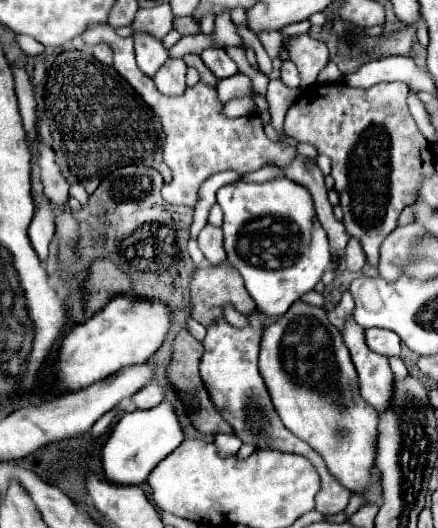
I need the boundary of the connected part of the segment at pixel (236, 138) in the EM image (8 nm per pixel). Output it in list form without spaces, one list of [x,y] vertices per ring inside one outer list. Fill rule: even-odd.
[[[93,25],[83,33],[83,41],[89,45],[95,45],[97,41],[107,43],[115,53],[115,69],[137,89],[141,99],[157,113],[163,125],[165,133],[165,145],[163,145],[163,161],[173,173],[173,179],[163,185],[161,195],[167,203],[173,205],[197,205],[197,193],[205,179],[211,175],[235,169],[241,175],[257,171],[269,163],[277,167],[289,165],[289,161],[297,155],[295,149],[285,149],[285,145],[271,141],[265,135],[264,126],[258,115],[245,115],[239,119],[225,119],[221,115],[221,103],[217,101],[217,93],[213,87],[205,83],[197,83],[195,87],[187,87],[181,97],[165,97],[153,83],[153,79],[145,77],[141,69],[135,63],[133,53],[133,39],[131,37],[119,37],[113,27],[109,25]]]

